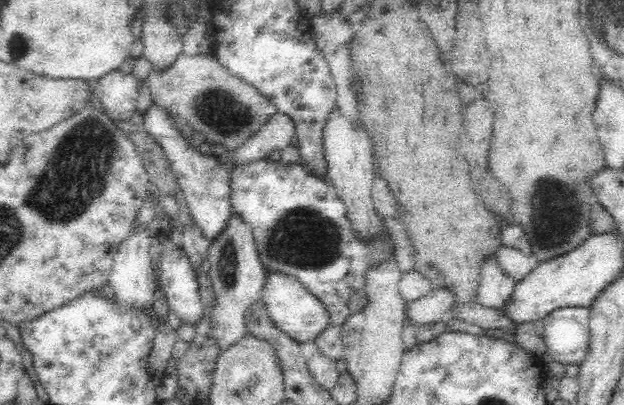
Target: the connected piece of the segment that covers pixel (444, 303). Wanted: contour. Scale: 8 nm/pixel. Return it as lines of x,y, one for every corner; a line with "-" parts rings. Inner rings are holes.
432,289
425,296
406,303
407,320
416,327
445,322
452,310
453,297
447,289

